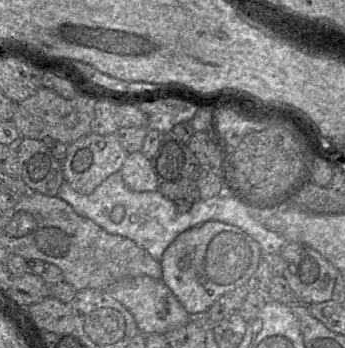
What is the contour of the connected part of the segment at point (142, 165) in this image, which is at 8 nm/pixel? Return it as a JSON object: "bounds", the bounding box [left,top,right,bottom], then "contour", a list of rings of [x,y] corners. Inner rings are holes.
{"bounds":[120,150,157,191],"contour":[[[141,150],[128,153],[120,172],[126,186],[133,191],[157,190],[157,178],[151,160]]]}

